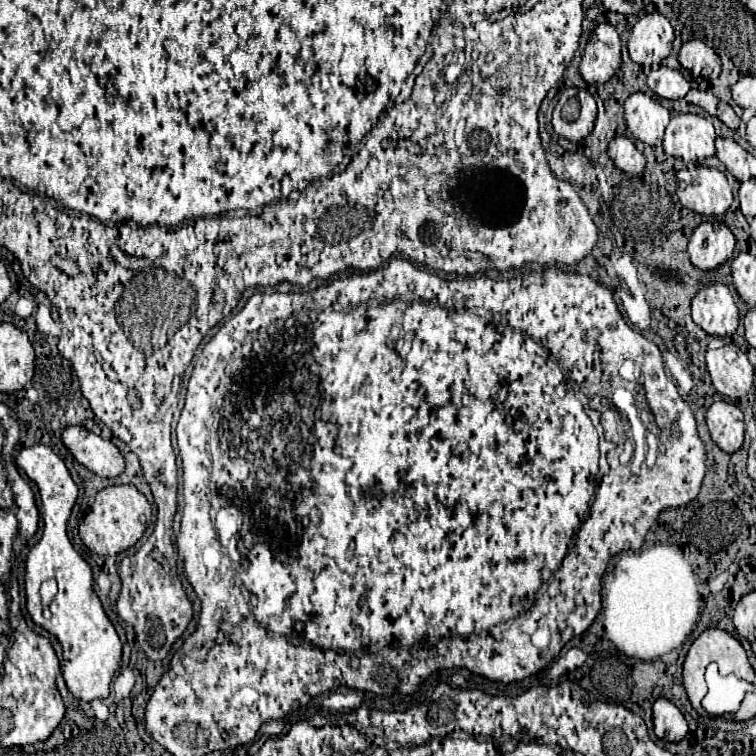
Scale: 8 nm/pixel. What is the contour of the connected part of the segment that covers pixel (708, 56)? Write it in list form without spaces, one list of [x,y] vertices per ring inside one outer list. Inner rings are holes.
[[[692,39],[682,45],[678,53],[678,61],[684,69],[688,69],[696,77],[706,77],[706,79],[716,79],[720,75],[720,57],[710,49],[706,43],[700,39]]]

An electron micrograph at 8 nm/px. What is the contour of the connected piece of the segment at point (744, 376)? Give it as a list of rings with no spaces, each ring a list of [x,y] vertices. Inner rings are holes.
[[[732,343],[720,349],[708,349],[706,365],[712,375],[712,385],[718,393],[730,399],[742,399],[752,389],[754,367],[748,357]]]

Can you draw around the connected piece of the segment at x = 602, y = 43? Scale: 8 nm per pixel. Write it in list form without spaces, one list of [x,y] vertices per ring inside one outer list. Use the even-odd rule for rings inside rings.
[[[600,23],[594,29],[594,43],[588,43],[582,53],[580,75],[588,83],[606,83],[620,69],[620,35],[610,23]]]

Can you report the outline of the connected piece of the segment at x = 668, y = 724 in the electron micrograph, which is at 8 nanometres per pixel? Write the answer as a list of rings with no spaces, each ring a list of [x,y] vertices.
[[[664,697],[654,703],[654,733],[658,739],[670,743],[682,741],[688,733],[688,723],[684,715],[674,703]]]

